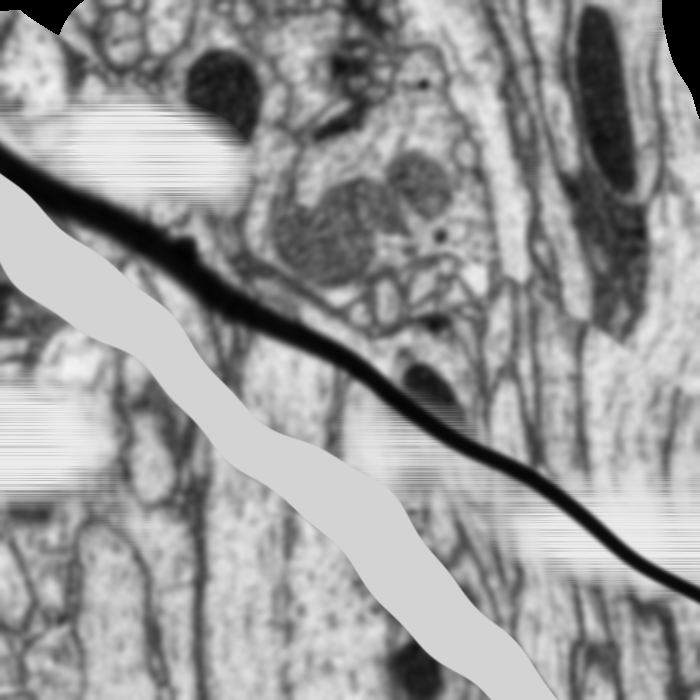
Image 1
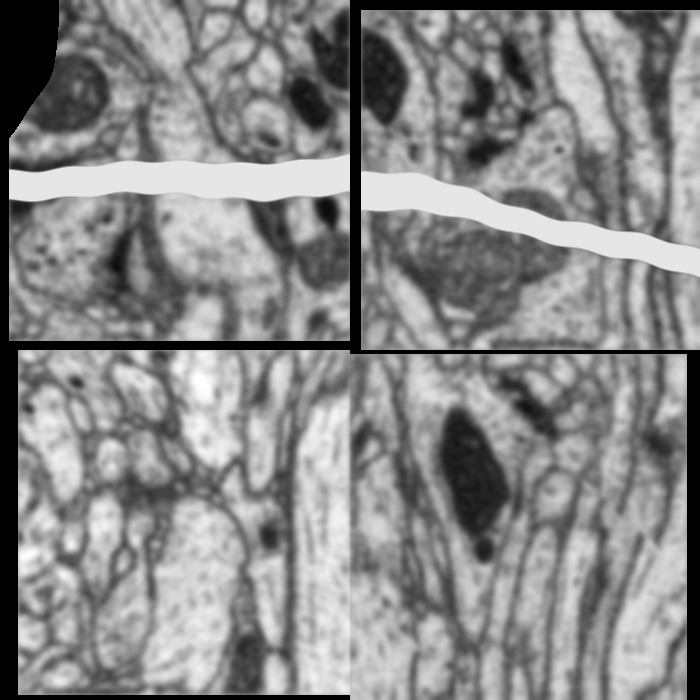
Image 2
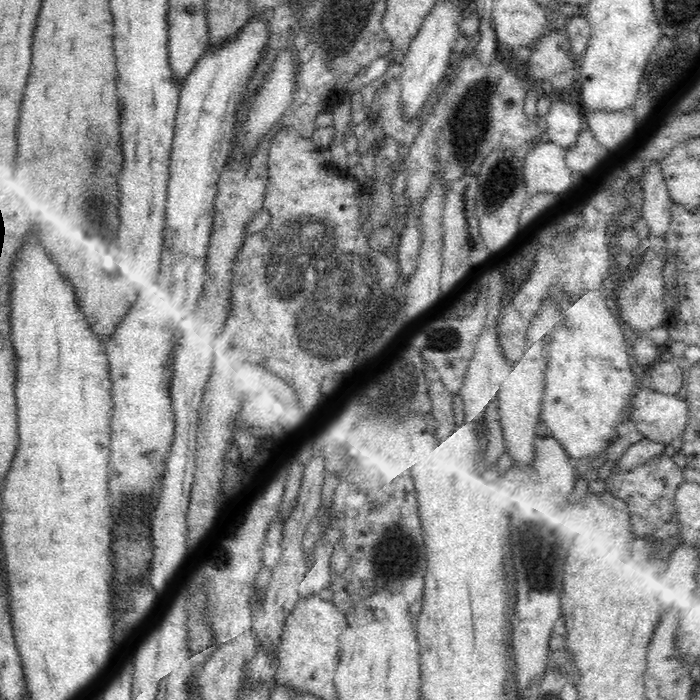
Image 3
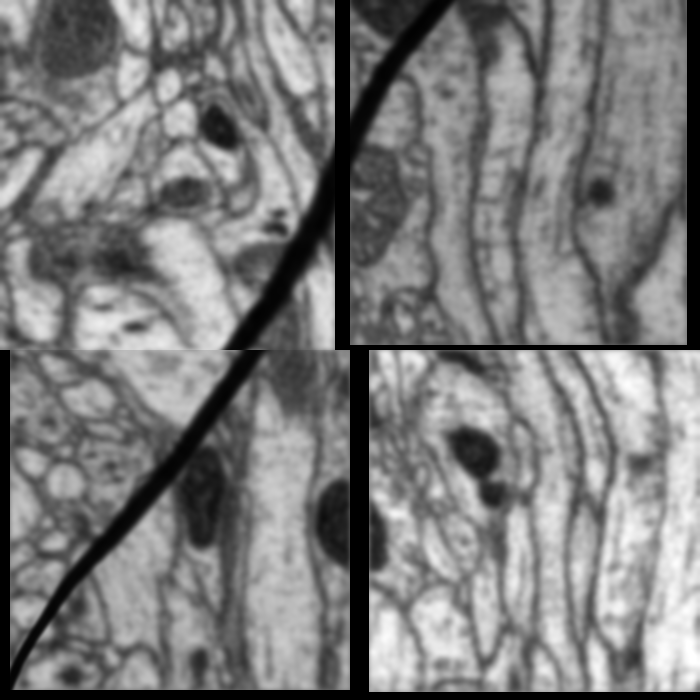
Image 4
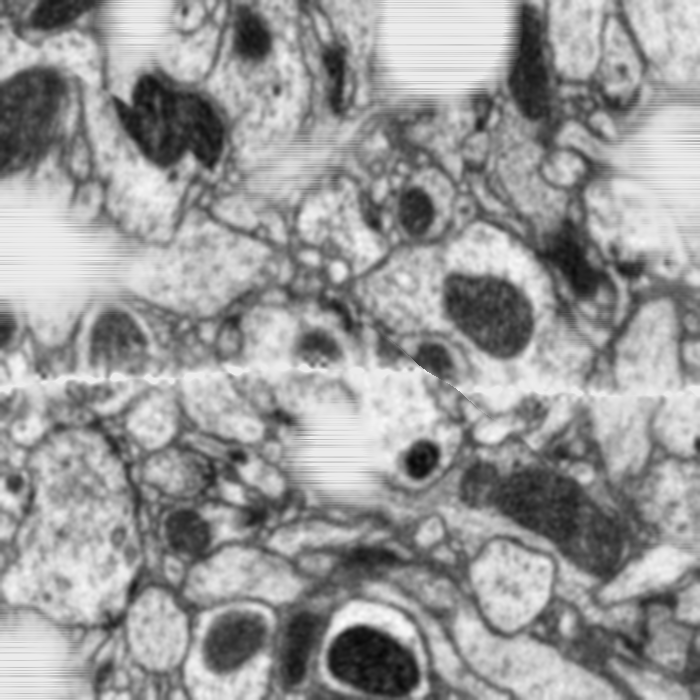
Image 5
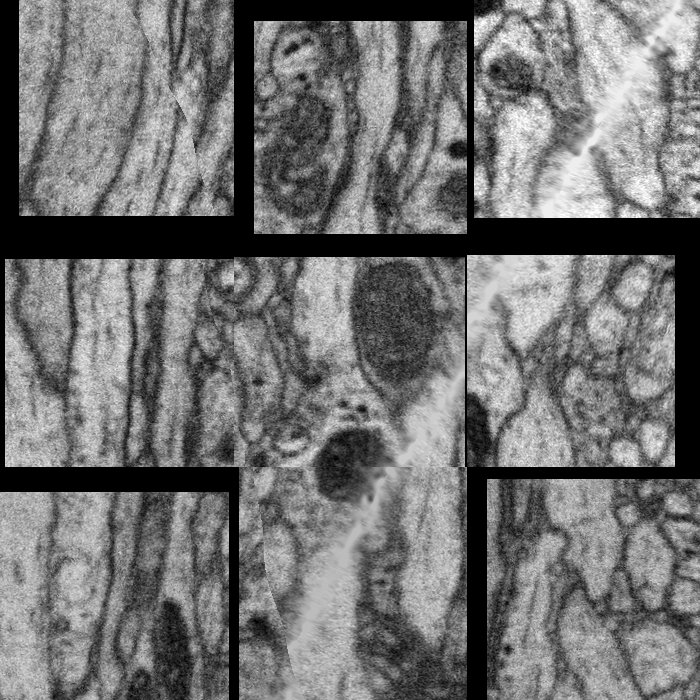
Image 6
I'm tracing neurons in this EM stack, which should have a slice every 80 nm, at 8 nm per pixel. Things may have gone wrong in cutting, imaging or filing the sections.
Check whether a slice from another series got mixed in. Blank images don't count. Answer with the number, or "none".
5

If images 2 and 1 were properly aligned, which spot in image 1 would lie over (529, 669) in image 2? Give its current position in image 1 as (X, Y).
(547, 572)

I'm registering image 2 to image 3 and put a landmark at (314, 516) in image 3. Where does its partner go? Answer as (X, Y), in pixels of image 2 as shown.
(392, 493)

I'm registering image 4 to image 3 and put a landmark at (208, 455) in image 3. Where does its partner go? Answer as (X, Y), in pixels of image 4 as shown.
(533, 363)

